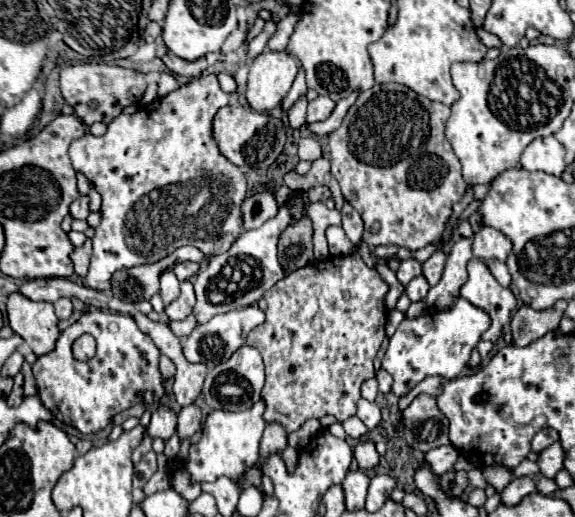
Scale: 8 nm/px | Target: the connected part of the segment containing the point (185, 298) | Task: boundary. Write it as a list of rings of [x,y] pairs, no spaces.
[[[184,281],[182,283],[182,293],[176,301],[172,301],[170,305],[164,307],[164,313],[168,315],[170,321],[178,321],[178,319],[186,319],[190,313],[192,313],[192,307],[194,307],[194,289],[192,289],[192,283]]]

